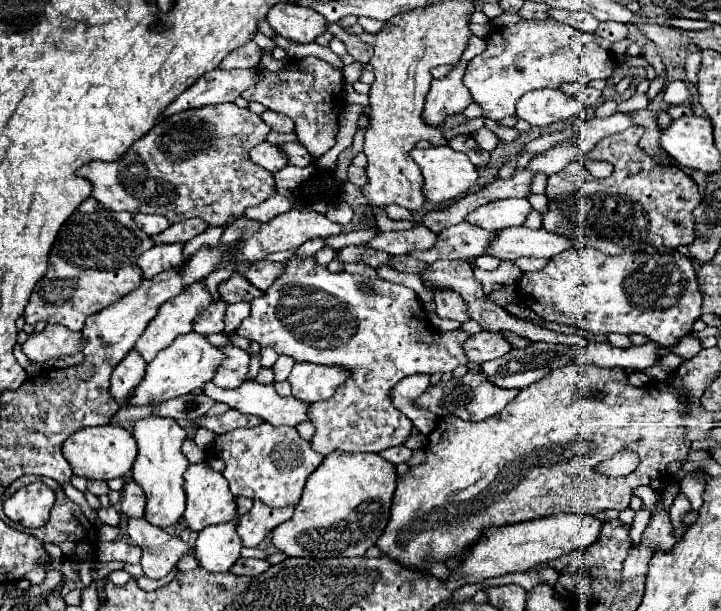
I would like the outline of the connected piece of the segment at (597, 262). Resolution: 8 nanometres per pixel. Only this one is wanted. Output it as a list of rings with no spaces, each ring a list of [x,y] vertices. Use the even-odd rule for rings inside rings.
[[[648,247],[640,253],[624,253],[624,255],[606,255],[602,251],[596,251],[596,249],[568,249],[556,257],[552,257],[548,261],[548,265],[540,271],[530,271],[530,273],[524,273],[520,283],[518,283],[518,289],[520,289],[520,301],[524,307],[532,309],[534,313],[538,313],[540,317],[544,317],[546,321],[556,321],[558,324],[565,324],[574,326],[580,331],[586,331],[594,333],[594,335],[606,335],[610,331],[614,333],[624,333],[624,335],[630,335],[630,333],[640,333],[640,335],[646,335],[648,339],[660,343],[660,345],[670,345],[670,343],[676,343],[676,339],[680,339],[680,335],[688,335],[692,331],[692,325],[696,319],[700,319],[702,311],[700,311],[700,305],[702,305],[702,293],[698,289],[698,281],[696,281],[696,273],[692,269],[692,263],[686,255],[682,255],[680,251],[676,249],[670,249],[670,247]]]

